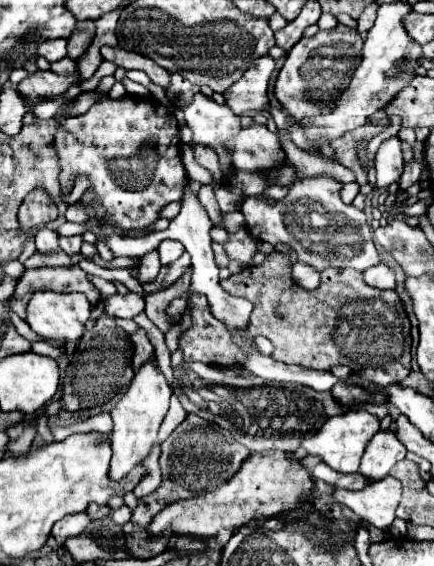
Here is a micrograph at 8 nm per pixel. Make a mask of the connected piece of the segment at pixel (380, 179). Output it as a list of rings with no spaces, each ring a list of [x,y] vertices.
[[[398,137],[386,139],[380,145],[374,161],[376,161],[376,185],[378,185],[378,189],[384,189],[384,187],[396,183],[402,175],[402,169],[404,169],[400,139]]]

